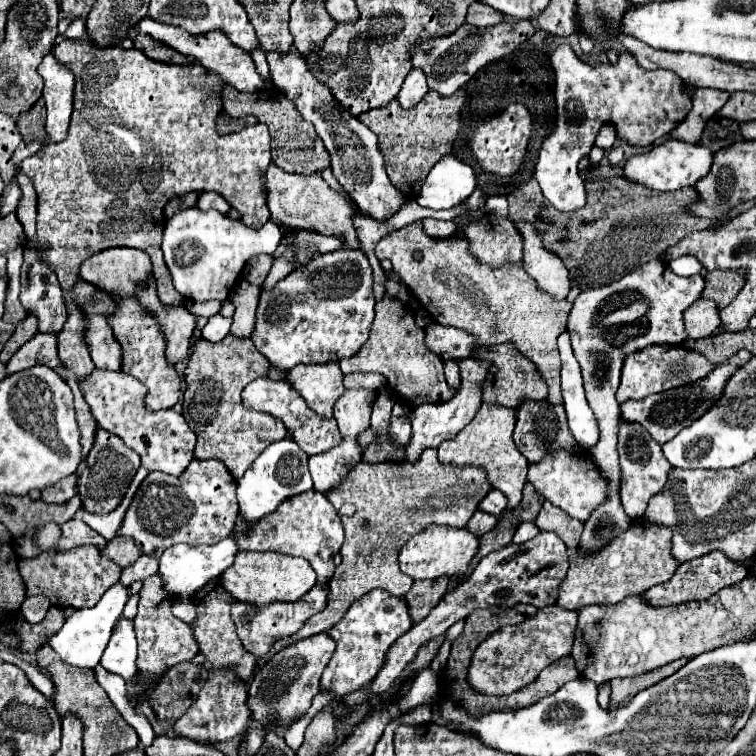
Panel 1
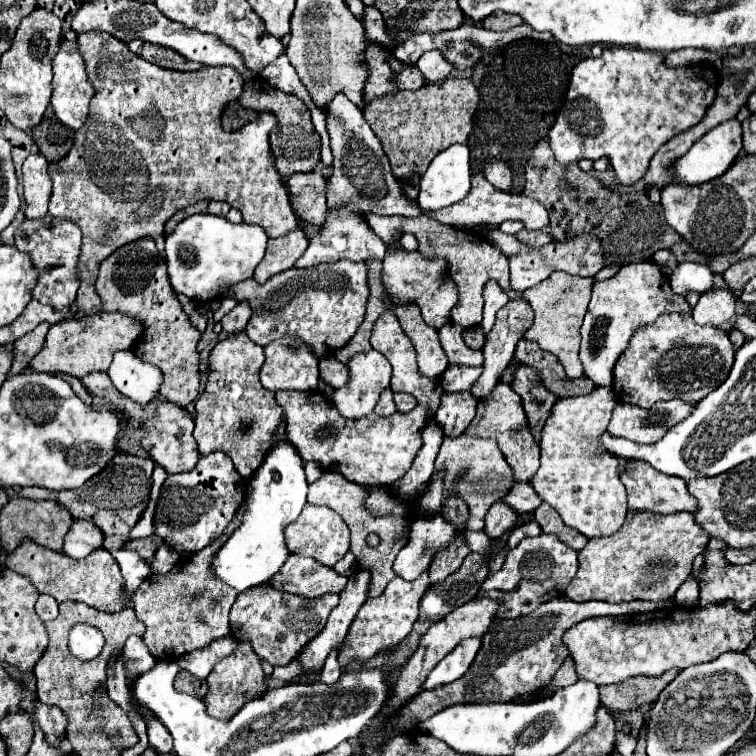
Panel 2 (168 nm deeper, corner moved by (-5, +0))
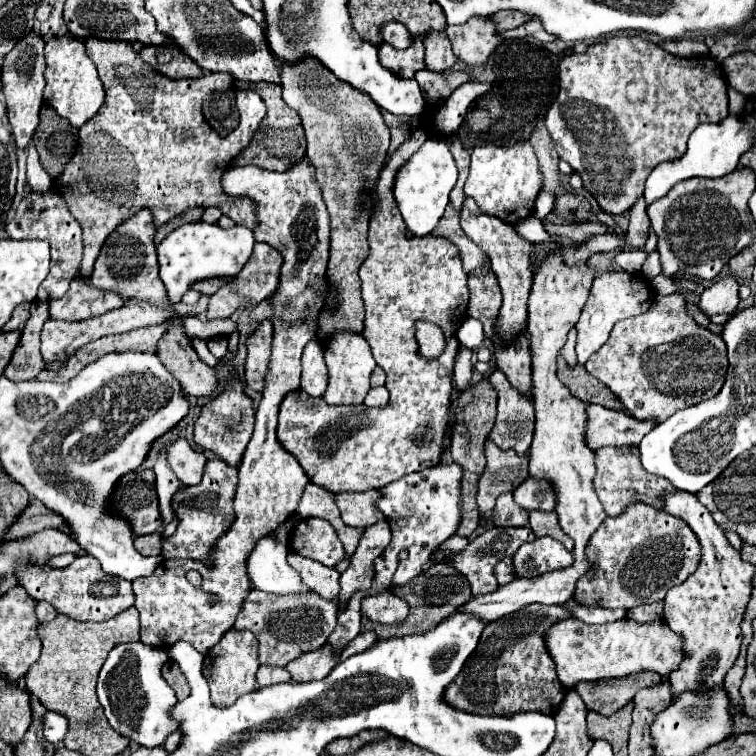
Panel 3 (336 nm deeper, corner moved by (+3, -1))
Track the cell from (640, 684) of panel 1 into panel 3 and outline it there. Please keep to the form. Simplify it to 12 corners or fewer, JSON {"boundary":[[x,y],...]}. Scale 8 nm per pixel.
{"boundary":[[635,673],[611,681],[581,681],[579,693],[589,711],[609,717],[639,689],[661,677]]}

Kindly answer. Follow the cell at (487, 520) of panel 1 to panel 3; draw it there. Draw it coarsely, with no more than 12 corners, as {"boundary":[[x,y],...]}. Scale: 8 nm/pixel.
{"boundary":[[513,493],[497,499],[493,523],[499,527],[523,527],[529,513],[519,509]]}

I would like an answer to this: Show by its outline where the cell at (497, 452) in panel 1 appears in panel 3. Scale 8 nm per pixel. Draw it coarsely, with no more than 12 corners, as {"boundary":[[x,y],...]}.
{"boundary":[[499,369],[489,439],[525,455],[535,431],[533,395],[519,393]]}

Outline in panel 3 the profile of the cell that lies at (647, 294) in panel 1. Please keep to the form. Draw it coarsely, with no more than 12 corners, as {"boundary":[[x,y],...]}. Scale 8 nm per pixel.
{"boundary":[[627,271],[597,275],[577,329],[583,365],[655,291]]}

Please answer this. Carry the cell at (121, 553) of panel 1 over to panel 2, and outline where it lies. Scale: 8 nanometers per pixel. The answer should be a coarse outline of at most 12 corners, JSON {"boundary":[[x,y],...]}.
{"boundary":[[159,536],[127,540],[123,548],[151,560],[163,544]]}

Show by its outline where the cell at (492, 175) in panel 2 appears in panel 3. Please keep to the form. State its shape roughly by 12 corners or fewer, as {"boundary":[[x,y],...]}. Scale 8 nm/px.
{"boundary":[[529,141],[479,145],[465,195],[509,225],[543,189]]}

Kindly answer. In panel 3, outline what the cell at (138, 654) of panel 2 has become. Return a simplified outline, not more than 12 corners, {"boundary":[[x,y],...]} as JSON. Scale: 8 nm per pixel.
{"boundary":[[123,643],[97,697],[119,735],[149,749],[179,729],[165,651]]}

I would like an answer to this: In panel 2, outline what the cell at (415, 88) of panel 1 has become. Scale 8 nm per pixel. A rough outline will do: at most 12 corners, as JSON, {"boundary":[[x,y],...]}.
{"boundary":[[437,50],[417,60],[427,84],[441,82],[453,66]]}

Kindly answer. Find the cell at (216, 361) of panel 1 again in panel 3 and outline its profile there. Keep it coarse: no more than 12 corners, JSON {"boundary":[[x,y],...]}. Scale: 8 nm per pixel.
{"boundary":[[239,379],[195,423],[195,443],[239,465],[253,435],[253,403]]}

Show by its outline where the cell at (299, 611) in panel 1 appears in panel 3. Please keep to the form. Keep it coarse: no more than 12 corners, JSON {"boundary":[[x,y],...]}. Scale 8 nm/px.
{"boundary":[[253,589],[235,627],[261,665],[321,649],[339,605],[317,593]]}

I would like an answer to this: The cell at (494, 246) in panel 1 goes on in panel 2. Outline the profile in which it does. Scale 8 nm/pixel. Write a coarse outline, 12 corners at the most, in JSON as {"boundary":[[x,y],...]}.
{"boundary":[[549,226],[543,232],[521,230],[517,234],[529,248],[553,242]]}

